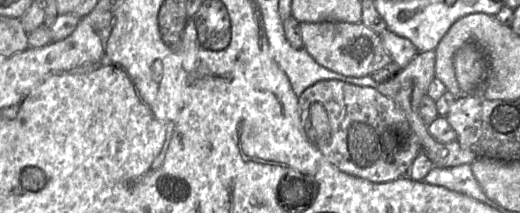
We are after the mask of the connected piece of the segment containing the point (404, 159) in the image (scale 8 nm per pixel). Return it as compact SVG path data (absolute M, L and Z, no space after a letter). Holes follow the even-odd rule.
M336 79L322 80L322 81L315 83L314 85L308 87L298 97L298 108L299 108L300 122L301 122L304 133L305 133L307 139L309 140L309 142L312 145L314 145L315 147L317 147L318 150L325 156L325 158L329 162L331 162L337 169L339 169L341 172L346 173L350 176L364 179L364 180L367 180L367 181L370 181L373 183L385 183L385 182L396 180L398 178L407 176L414 159L421 152L421 144L419 142L419 139L416 136L416 134L414 133L414 131L412 130L410 123L407 120L403 111L399 108L399 106L391 98L384 96L376 88L360 87L360 86L350 84L347 82L343 82L340 80L336 80ZM315 102L321 103L325 107L327 114L328 114L329 123L330 123L330 127L331 127L331 138L328 143L323 143L323 141L321 141L318 138L318 136L317 136L317 134L311 124L310 115L309 115L310 107Z

